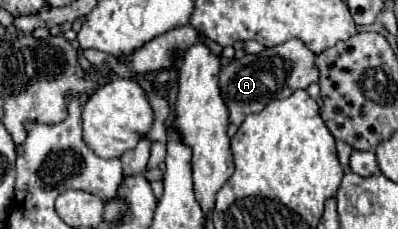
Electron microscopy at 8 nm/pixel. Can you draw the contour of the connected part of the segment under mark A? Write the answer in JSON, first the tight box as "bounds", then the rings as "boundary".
{"bounds":[220,40,318,126],"boundary":[[[288,40],[288,42],[280,44],[280,46],[266,48],[258,56],[246,54],[240,60],[232,60],[220,72],[220,92],[222,92],[222,98],[224,98],[224,102],[228,106],[228,112],[230,112],[228,118],[230,118],[230,122],[236,124],[236,126],[240,126],[248,114],[260,112],[268,102],[272,102],[272,98],[288,98],[294,90],[308,88],[312,82],[318,82],[318,70],[314,66],[314,60],[316,60],[316,54],[312,54],[300,40]]]}

